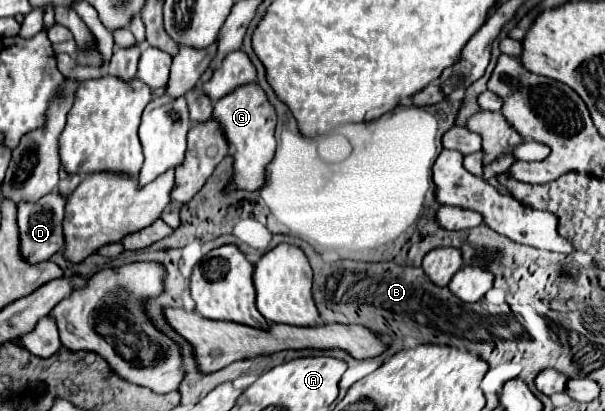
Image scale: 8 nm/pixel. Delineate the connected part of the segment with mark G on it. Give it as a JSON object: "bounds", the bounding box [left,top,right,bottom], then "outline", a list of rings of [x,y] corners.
{"bounds":[212,84,276,192],"outline":[[[246,84],[234,90],[232,94],[224,96],[214,104],[212,112],[214,120],[218,122],[228,146],[230,156],[234,158],[234,174],[232,182],[224,188],[224,192],[234,190],[246,190],[256,192],[266,184],[266,168],[274,158],[276,150],[276,138],[274,138],[274,126],[276,126],[276,112],[272,104],[268,102],[266,94],[256,84]]]}

